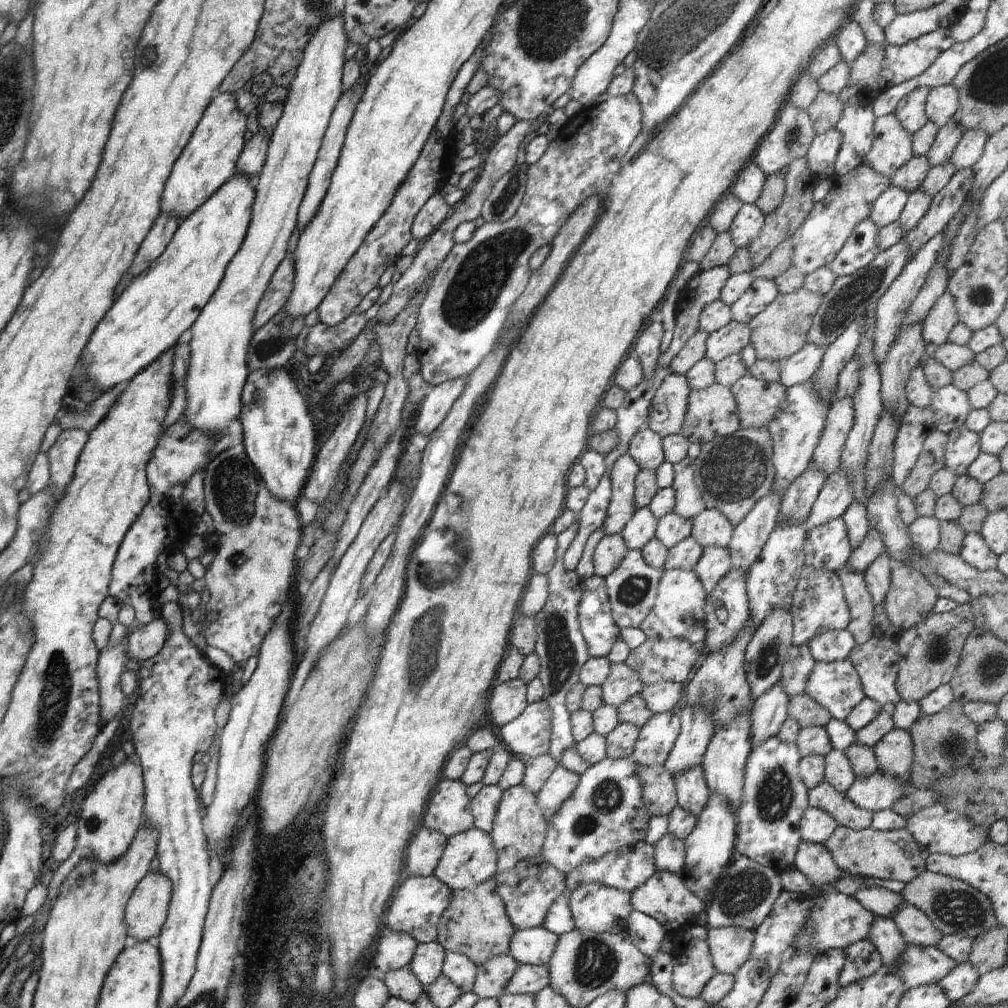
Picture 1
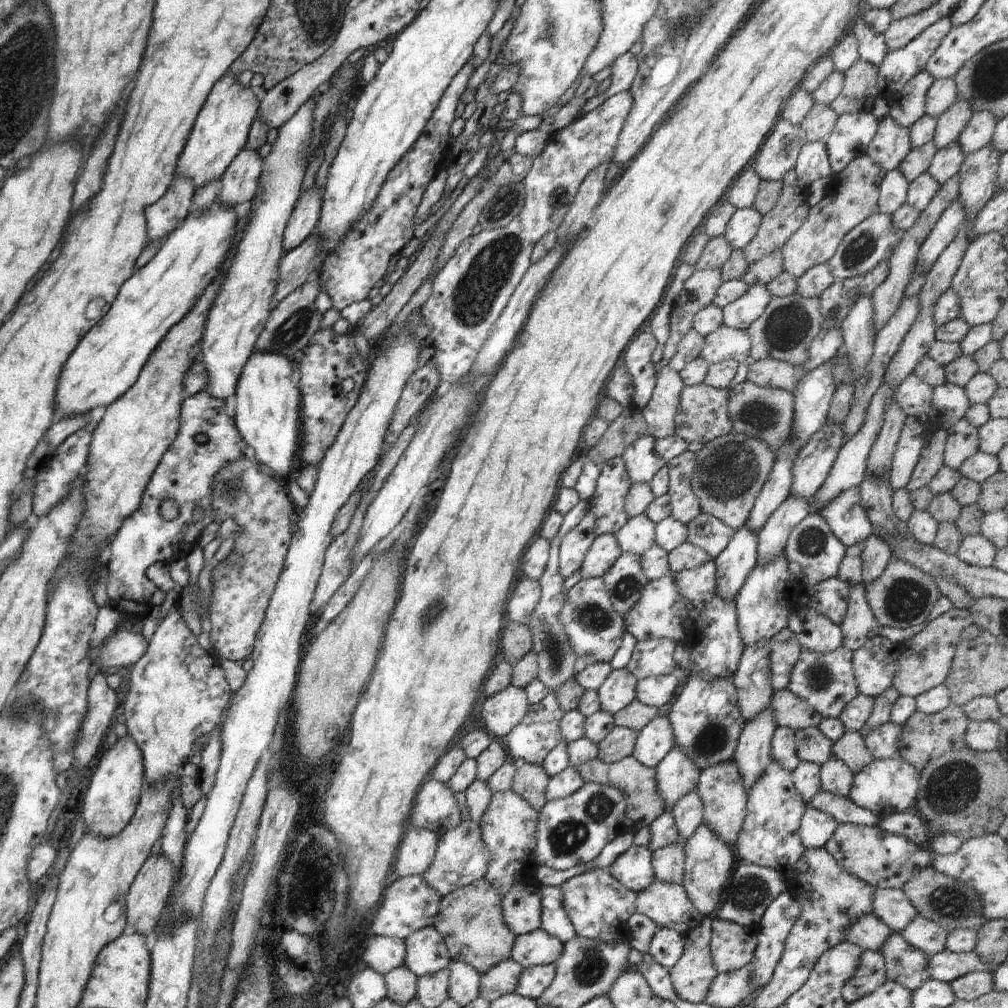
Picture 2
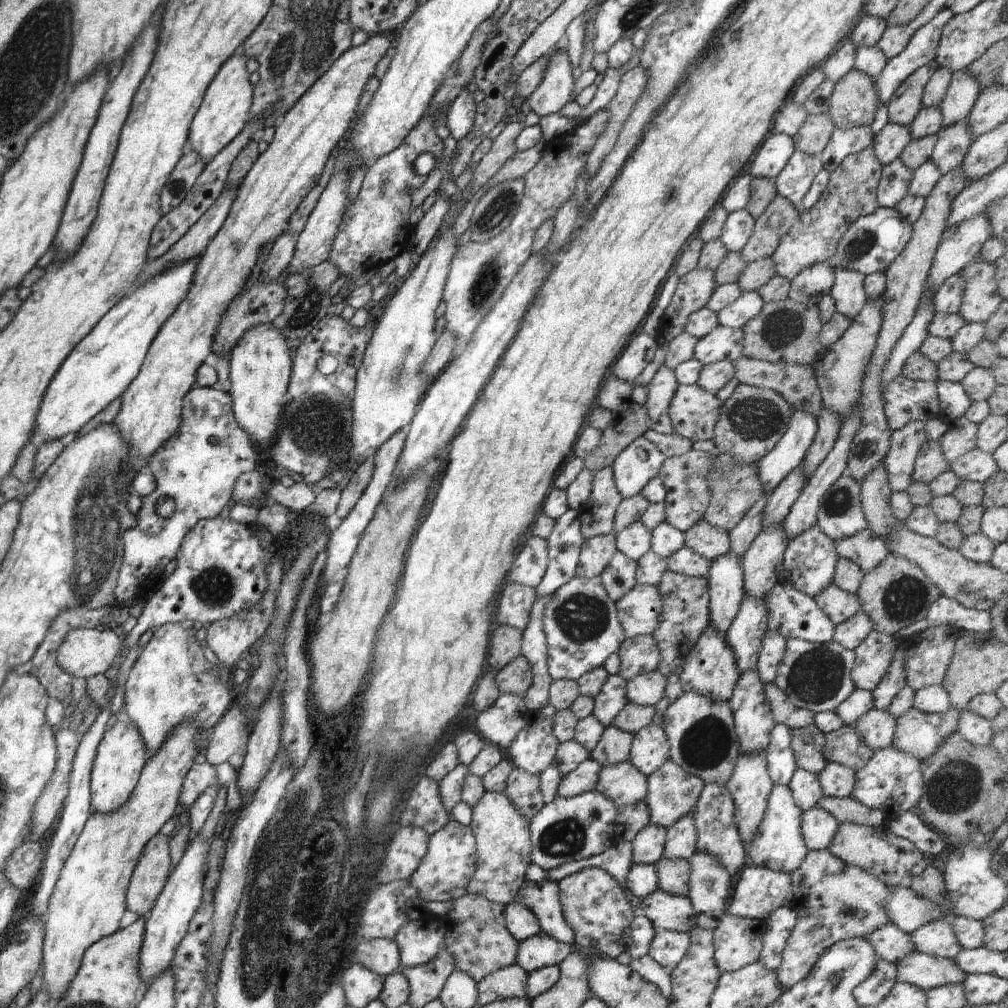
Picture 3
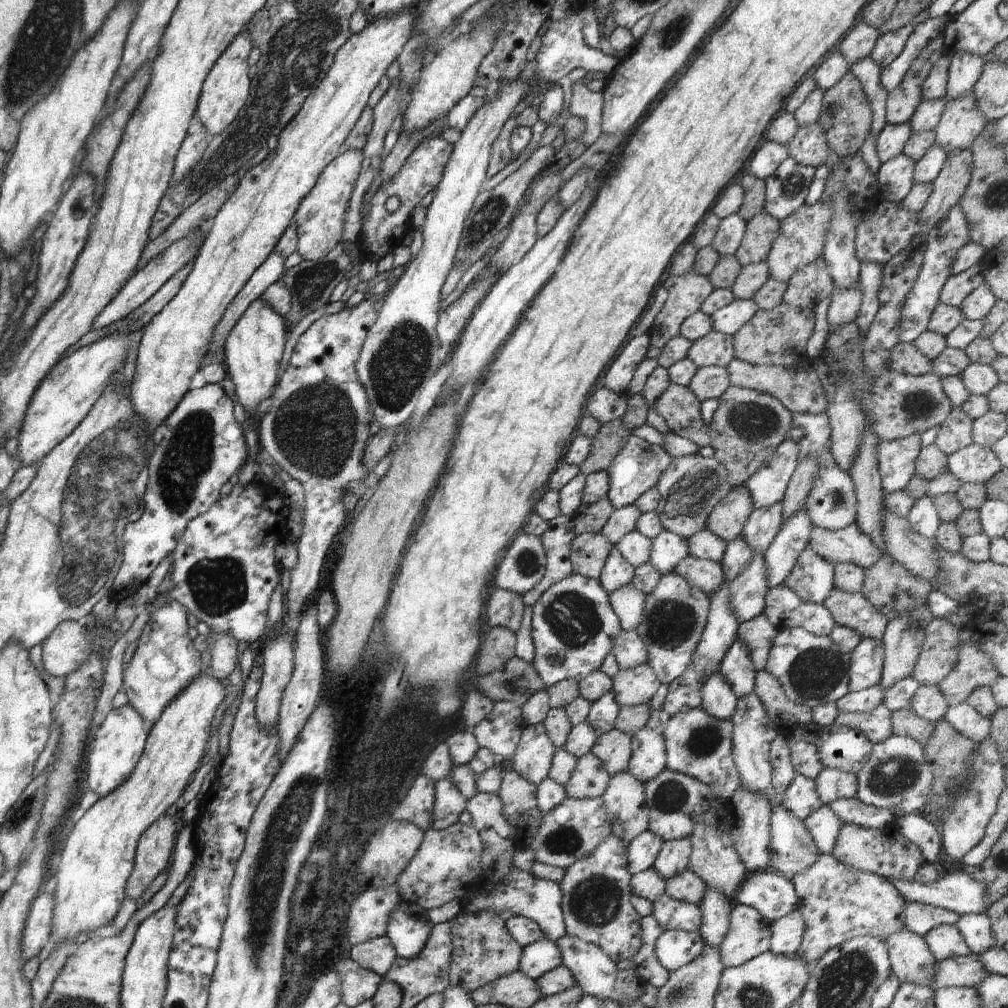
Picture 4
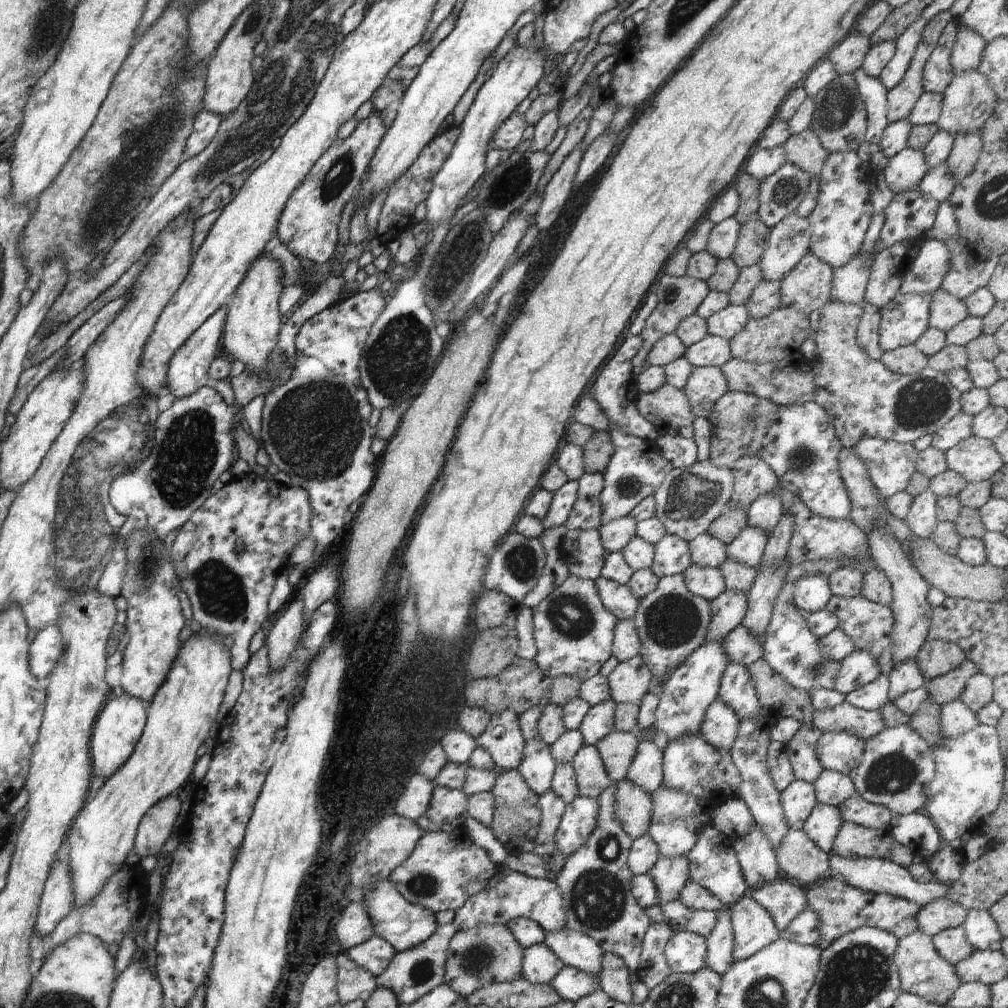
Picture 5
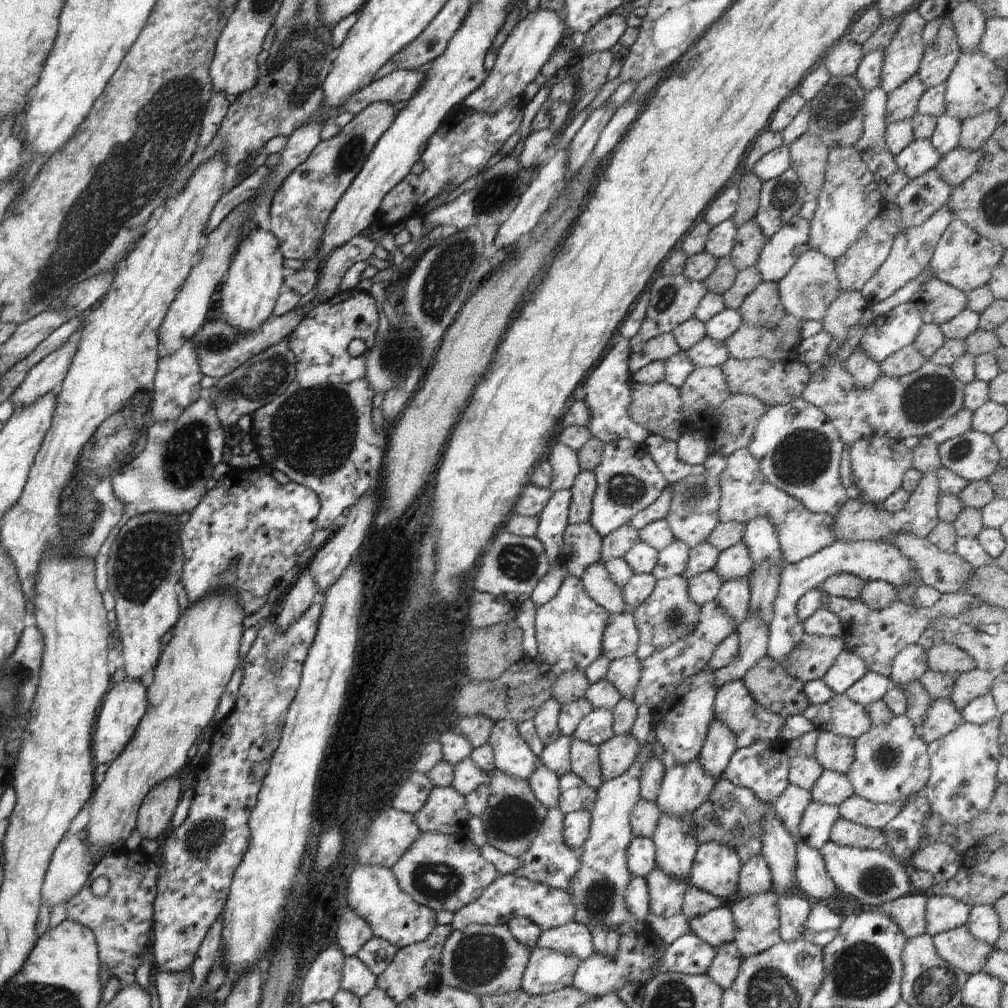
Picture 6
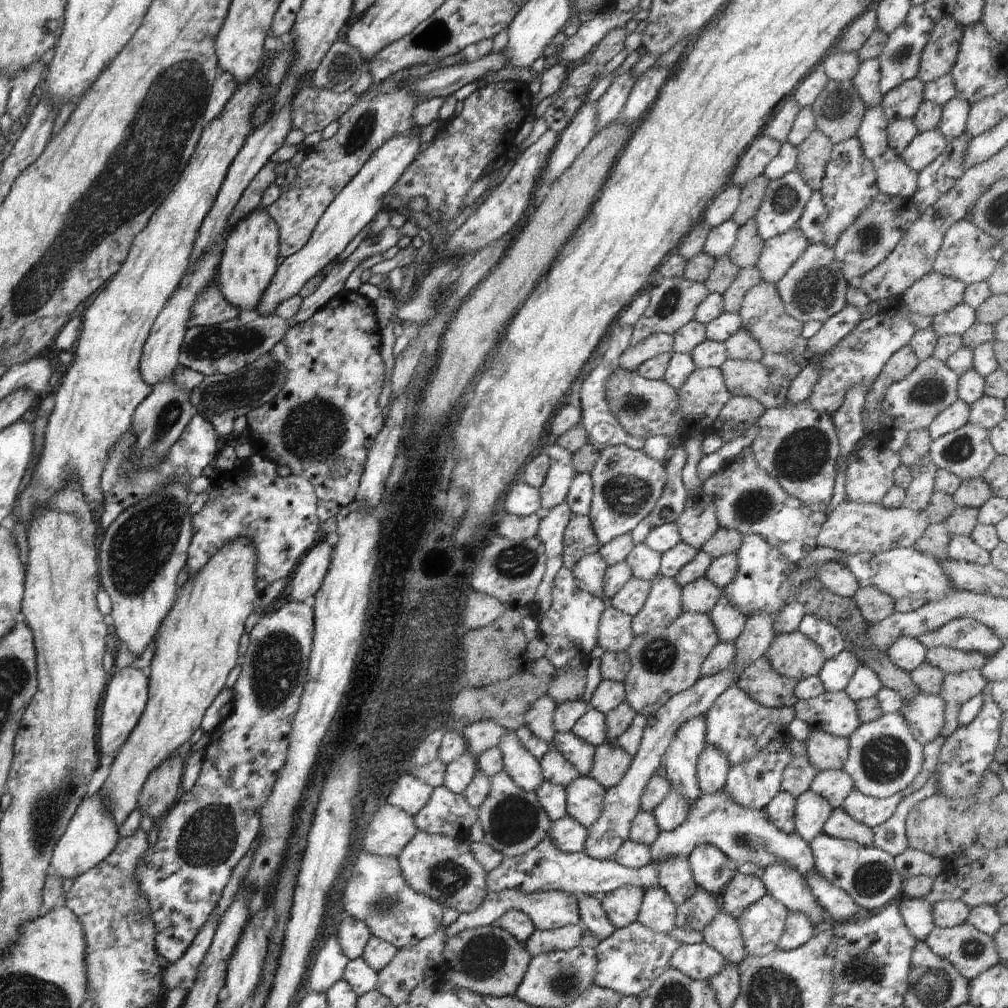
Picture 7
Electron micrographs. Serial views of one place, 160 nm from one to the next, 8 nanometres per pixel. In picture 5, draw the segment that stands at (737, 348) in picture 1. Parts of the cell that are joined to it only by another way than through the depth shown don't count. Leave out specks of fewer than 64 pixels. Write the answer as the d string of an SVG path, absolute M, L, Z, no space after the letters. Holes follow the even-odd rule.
M706 335L701 341L687 347L685 357L696 367L722 367L733 358L729 340L716 335Z

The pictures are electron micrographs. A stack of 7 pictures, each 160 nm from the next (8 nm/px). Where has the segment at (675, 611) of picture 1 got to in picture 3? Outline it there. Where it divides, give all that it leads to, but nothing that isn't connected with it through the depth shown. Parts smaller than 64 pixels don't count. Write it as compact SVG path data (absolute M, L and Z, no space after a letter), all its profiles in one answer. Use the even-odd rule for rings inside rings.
M637 584L615 604L627 639L651 635L658 628L662 614L662 594L658 586Z

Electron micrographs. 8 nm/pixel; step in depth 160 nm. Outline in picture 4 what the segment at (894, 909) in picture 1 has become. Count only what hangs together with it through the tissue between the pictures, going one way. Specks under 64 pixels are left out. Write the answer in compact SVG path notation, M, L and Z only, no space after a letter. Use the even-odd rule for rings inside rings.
M904 900L904 929L913 934L924 936L941 925L956 925L961 918L958 914L941 907Z

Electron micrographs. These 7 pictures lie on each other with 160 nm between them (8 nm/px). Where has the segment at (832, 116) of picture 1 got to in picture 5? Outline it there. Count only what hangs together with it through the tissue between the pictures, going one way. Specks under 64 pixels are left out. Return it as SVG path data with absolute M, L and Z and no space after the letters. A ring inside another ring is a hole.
M811 129L789 136L783 144L786 160L810 176L820 175L829 153Z

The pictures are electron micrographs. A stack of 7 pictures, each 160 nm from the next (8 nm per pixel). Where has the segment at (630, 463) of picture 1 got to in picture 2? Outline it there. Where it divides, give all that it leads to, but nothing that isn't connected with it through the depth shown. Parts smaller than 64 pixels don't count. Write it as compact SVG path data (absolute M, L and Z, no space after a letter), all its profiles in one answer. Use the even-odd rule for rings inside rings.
M621 457L612 458L609 462L602 464L601 474L598 478L596 490L594 492L593 498L589 501L592 512L594 512L595 518L598 518L598 522L596 522L596 535L602 535L605 533L609 533L612 535L618 534L618 530L626 524L628 520L628 516L626 516L626 510L624 510L624 506L626 506L626 496L630 491L630 476L626 473L626 466L624 466L624 462Z

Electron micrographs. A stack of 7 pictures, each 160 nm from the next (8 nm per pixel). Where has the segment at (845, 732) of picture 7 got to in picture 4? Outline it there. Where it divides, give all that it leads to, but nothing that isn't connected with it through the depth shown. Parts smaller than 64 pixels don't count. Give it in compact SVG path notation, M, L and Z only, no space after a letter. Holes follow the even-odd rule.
M883 705L864 713L839 712L834 725L857 729L872 745L890 738L893 734L891 711Z

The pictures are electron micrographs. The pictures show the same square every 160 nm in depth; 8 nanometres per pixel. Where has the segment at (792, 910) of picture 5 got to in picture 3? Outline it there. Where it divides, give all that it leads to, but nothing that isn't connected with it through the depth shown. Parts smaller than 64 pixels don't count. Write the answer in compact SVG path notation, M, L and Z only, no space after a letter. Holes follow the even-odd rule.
M747 863L735 877L726 911L738 918L768 919L768 916L778 908L787 906L792 900L790 873L772 871L766 867L754 866Z

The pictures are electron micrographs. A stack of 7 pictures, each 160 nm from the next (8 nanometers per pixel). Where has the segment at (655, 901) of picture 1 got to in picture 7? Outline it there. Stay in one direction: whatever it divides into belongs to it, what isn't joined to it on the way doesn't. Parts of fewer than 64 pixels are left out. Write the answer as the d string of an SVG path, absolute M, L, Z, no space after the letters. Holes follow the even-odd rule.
M722 910L701 933L703 942L717 950L727 963L739 965L748 955L737 920Z

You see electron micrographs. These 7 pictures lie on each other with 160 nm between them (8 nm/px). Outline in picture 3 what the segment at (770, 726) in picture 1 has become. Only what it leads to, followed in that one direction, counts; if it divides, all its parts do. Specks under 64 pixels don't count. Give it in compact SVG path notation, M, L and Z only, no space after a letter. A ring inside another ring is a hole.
M766 750L758 752L758 754L742 754L742 752L739 752L734 772L732 772L730 780L726 782L726 787L734 800L734 807L736 808L734 822L736 822L738 834L740 834L743 847L745 848L746 844L750 842L750 838L754 836L754 830L758 830L756 826L762 822L766 806L768 805L768 796L770 796L773 788L773 783L768 773Z

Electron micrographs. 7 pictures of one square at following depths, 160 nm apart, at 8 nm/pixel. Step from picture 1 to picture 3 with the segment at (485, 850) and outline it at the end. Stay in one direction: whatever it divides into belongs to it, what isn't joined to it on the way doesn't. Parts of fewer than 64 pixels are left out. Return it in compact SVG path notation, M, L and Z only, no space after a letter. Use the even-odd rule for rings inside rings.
M451 819L442 830L430 835L428 843L428 854L422 858L418 870L414 870L409 879L410 884L416 886L420 898L426 900L426 903L433 901L444 903L461 898L466 894L470 880L474 878L478 862L476 840L468 823L462 826Z

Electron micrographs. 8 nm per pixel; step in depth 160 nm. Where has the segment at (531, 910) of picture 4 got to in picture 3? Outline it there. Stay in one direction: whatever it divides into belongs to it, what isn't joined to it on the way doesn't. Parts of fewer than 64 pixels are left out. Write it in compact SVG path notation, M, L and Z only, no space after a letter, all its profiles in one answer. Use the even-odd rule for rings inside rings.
M526 878L519 890L519 896L516 896L513 902L518 900L534 912L541 932L560 943L575 947L575 932L564 919L559 886L556 882L536 882Z

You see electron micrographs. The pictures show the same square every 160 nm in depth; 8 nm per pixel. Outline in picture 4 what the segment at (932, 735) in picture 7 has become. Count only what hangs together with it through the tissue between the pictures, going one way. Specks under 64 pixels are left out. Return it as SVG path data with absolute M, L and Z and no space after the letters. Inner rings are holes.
M970 704L950 707L944 719L959 734L973 742L982 743L989 737L991 720L981 716Z

